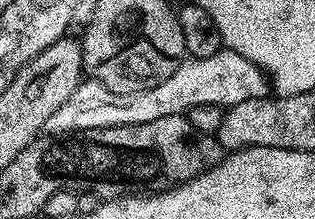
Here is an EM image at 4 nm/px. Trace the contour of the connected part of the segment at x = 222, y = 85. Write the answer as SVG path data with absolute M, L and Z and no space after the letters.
M224 49L213 53L213 57L188 58L165 81L137 93L113 93L95 79L84 78L73 89L69 101L49 117L45 131L48 136L59 137L85 129L145 125L145 121L158 121L160 117L183 115L197 105L221 105L226 109L241 101L262 99L268 91L269 79L263 68L241 57L241 53Z

